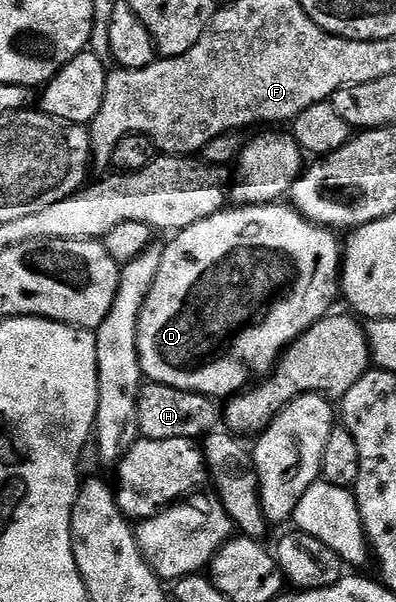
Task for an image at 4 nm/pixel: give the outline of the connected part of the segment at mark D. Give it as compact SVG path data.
M272 203L270 205L245 205L242 207L227 207L218 213L209 215L209 219L201 219L201 223L193 223L193 227L178 230L171 242L163 245L161 268L157 271L157 279L153 279L153 287L145 299L145 307L139 320L139 358L143 368L143 376L148 382L157 385L168 385L194 393L204 393L207 397L227 399L236 393L242 393L248 388L252 379L263 379L279 364L285 350L313 323L332 312L331 304L341 297L341 241L334 232L315 225L301 216L296 209L287 203Z

